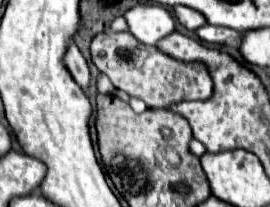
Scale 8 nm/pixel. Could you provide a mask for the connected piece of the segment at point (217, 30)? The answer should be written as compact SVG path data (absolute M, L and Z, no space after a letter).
M202 26L196 30L198 38L200 40L206 40L208 44L226 44L228 40L238 40L240 34L236 30L230 30L230 28L222 28L222 26Z

